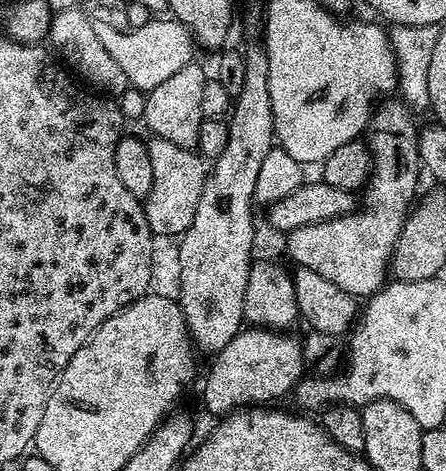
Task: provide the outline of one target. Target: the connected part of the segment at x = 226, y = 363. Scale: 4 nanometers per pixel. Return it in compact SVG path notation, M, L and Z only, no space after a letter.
M248 326L239 331L232 341L227 342L220 352L211 357L212 369L204 380L204 404L216 415L216 418L223 418L249 402L276 402L279 396L284 396L287 392L289 395L295 389L305 375L306 365L301 341L288 335L292 334L284 330Z

